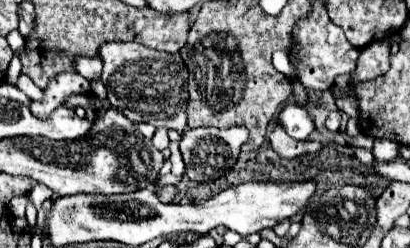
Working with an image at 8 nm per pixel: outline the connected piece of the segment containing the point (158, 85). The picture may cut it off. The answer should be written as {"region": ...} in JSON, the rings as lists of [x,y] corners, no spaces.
{"region":[[[105,43],[99,49],[103,61],[101,81],[109,91],[111,107],[119,109],[133,123],[151,123],[155,127],[183,131],[187,127],[185,101],[181,101],[181,87],[189,79],[187,67],[179,53],[153,51],[141,43]]]}

